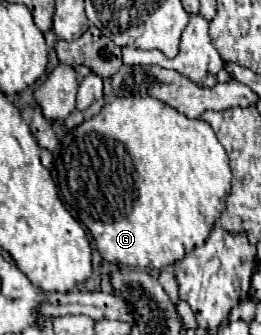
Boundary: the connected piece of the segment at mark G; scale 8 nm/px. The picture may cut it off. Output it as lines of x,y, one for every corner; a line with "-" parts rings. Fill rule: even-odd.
151,96
115,98
105,104
97,116
85,120
63,138
61,156
67,168
73,210
89,228
99,254
107,262
135,268
171,266
187,250
203,244
223,212
231,182
229,158
213,128
205,120
187,118

